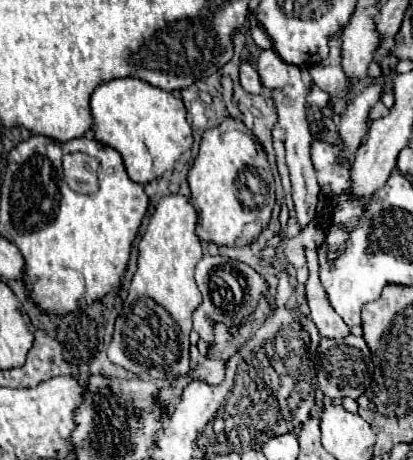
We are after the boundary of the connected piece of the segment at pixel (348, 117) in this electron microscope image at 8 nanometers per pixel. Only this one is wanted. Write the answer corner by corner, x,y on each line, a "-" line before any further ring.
372,85
366,87
356,99
352,99
346,107
346,111
340,115
340,141
342,141
342,163
346,167
350,167
352,159
354,159
354,151
358,149
358,145
362,143
362,137
368,133
368,111
370,107
380,101
382,95
382,87
380,85

